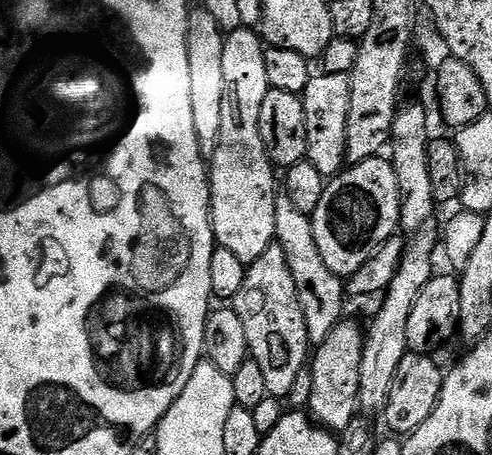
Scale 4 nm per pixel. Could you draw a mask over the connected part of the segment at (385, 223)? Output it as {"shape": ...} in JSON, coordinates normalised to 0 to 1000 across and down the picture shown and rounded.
{"shape":[[[762,345],[705,365],[665,400],[659,433],[650,433],[650,451],[642,451],[634,475],[634,503],[642,512],[650,565],[659,565],[667,591],[675,591],[675,600],[689,609],[709,609],[756,565],[756,556],[764,556],[764,547],[772,547],[772,538],[780,538],[780,530],[811,514],[815,488],[813,415],[805,407],[801,363],[791,347]]]}

